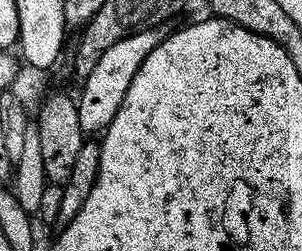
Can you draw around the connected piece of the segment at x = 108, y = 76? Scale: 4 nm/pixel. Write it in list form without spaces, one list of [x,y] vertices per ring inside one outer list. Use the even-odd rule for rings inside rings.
[[[159,27],[146,28],[143,32],[136,32],[133,36],[122,38],[122,42],[114,42],[102,58],[98,58],[98,63],[94,65],[94,70],[90,70],[88,76],[83,77],[84,89],[78,95],[80,113],[78,122],[82,122],[82,130],[85,134],[103,133],[108,127],[108,123],[118,114],[118,106],[122,106],[122,98],[126,98],[126,90],[130,90],[130,82],[134,82],[134,74],[138,74],[138,66],[158,46],[162,39],[162,32]]]

